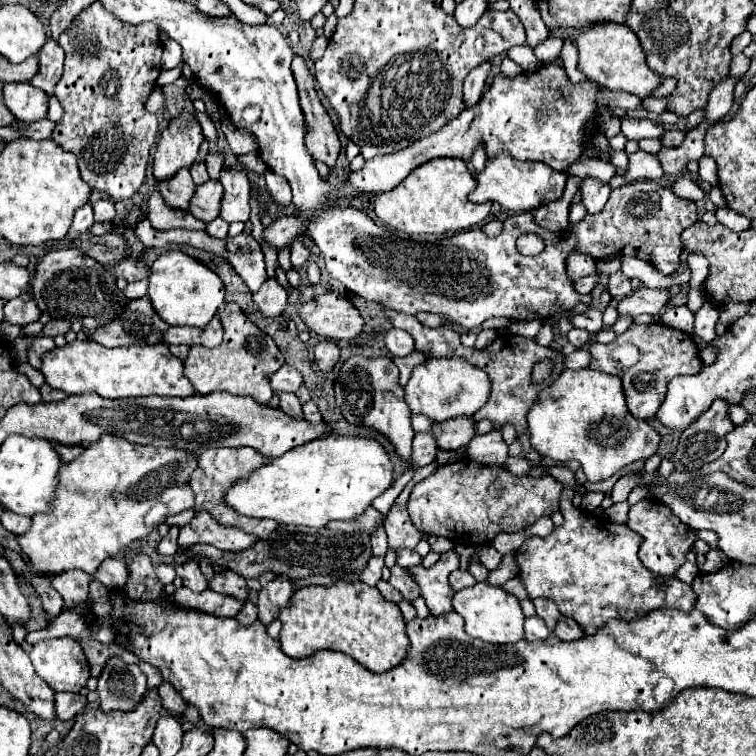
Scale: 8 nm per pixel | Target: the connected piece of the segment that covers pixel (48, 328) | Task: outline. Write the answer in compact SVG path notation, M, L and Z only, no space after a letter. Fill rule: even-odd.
M50 319L44 325L44 335L46 337L56 337L56 335L64 335L70 329L70 321L66 319Z

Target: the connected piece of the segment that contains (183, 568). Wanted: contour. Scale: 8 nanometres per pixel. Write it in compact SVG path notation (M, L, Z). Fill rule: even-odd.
M190 559L182 565L176 565L176 575L182 579L184 587L192 589L194 593L202 593L208 589L208 583L206 583L206 577L202 575L200 567L198 567L198 561L196 559Z

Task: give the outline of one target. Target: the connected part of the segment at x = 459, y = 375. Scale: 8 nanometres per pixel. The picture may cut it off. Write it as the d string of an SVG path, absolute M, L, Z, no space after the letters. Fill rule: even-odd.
M426 359L412 371L410 381L404 387L406 403L412 413L422 413L432 421L446 421L454 417L474 415L490 397L490 379L488 375L470 365L464 359Z

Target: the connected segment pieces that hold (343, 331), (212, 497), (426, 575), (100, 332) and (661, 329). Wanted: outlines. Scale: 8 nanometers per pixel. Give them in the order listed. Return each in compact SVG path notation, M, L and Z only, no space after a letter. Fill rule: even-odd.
M324 293L302 303L300 317L310 331L330 341L358 339L364 327L358 309L338 293Z
M238 447L238 449L204 449L198 451L198 467L194 469L194 473L190 475L190 489L195 496L194 509L197 511L208 511L220 525L224 527L238 527L246 533L256 535L258 539L266 539L274 529L276 529L276 521L260 521L260 519L248 519L238 515L234 509L230 509L228 505L224 505L224 493L230 489L232 483L236 483L242 477L248 477L254 469L258 469L262 463L268 463L270 459L260 455L256 449L250 447Z
M450 549L448 555L442 555L440 561L430 568L416 565L409 568L410 575L420 587L420 595L426 599L426 605L432 615L442 615L452 611L452 589L448 585L448 575L458 569L458 557Z
M148 297L134 299L124 307L124 313L112 321L112 325L102 325L96 331L84 329L90 341L96 341L104 347L122 347L122 345L156 345L162 341L162 333L170 325L158 317Z
M632 323L630 329L622 335L618 335L612 343L608 343L608 345L590 343L588 351L592 355L590 365L588 365L590 369L604 371L610 375L618 375L622 379L628 411L632 415L636 415L636 419L642 419L642 421L648 421L656 415L658 407L662 405L662 401L666 397L666 387L676 375L696 375L704 367L700 361L700 349L696 347L694 339L684 331L666 327L662 323L650 323L650 325ZM624 341L630 341L630 343L640 347L640 361L638 361L638 365L634 365L630 369L618 369L614 365L614 361L610 359L610 351Z

